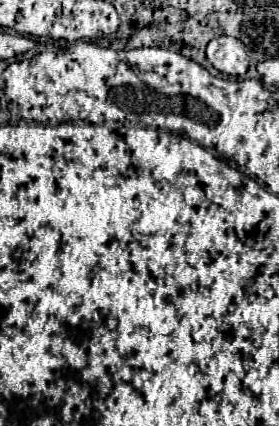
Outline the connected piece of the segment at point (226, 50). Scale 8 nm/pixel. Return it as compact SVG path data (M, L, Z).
M222 35L222 37L212 39L208 43L206 57L220 73L230 75L230 77L240 77L248 71L246 47L236 37Z

